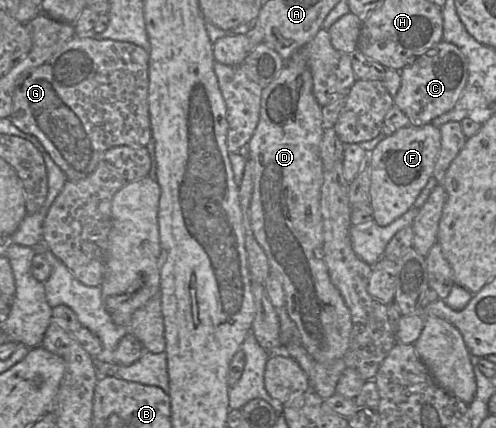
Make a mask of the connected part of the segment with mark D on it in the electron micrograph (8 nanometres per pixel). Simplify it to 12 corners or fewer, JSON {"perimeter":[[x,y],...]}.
{"perimeter":[[303,50],[262,89],[250,222],[299,341],[342,358],[350,312],[320,211]]}

